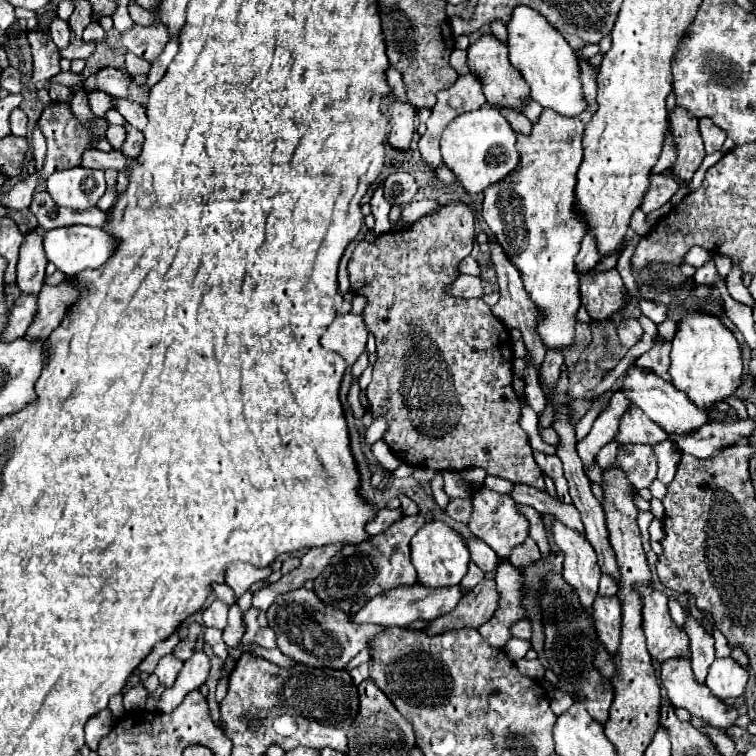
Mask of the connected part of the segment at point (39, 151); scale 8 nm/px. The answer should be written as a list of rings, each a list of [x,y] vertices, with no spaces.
[[[38,123],[36,124],[33,132],[32,132],[32,138],[30,140],[30,145],[32,147],[33,156],[36,161],[35,169],[41,169],[44,163],[45,155],[46,155],[46,142],[45,138],[38,126]]]

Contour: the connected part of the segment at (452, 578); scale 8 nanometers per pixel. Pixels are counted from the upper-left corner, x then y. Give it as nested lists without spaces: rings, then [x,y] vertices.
[[[428,521],[424,523],[418,533],[412,537],[412,565],[418,571],[418,583],[428,587],[446,587],[456,585],[466,575],[470,563],[470,551],[466,539],[456,529],[448,527],[442,521]]]

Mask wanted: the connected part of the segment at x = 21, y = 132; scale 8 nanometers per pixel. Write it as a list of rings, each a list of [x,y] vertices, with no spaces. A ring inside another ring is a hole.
[[[14,109],[12,115],[10,115],[10,129],[12,129],[12,135],[18,135],[18,137],[26,137],[26,131],[28,131],[28,117],[22,109]]]

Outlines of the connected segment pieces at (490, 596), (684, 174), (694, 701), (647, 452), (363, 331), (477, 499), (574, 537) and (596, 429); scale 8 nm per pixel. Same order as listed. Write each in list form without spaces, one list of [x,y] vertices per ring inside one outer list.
[[[482,579],[474,589],[462,597],[462,601],[456,605],[454,611],[434,619],[428,623],[424,629],[426,635],[440,635],[446,631],[456,631],[456,629],[466,629],[466,627],[478,627],[484,621],[488,621],[498,607],[498,593],[496,593],[496,583],[492,579]]]
[[[674,109],[670,115],[670,131],[678,147],[678,159],[672,165],[672,171],[674,175],[678,175],[680,181],[690,181],[706,155],[698,129],[698,119],[684,109]]]
[[[666,661],[662,665],[662,685],[666,687],[668,699],[674,707],[684,707],[690,715],[710,721],[718,729],[734,727],[738,709],[726,705],[710,693],[710,689],[694,679],[690,661]]]
[[[622,445],[616,463],[636,489],[648,487],[656,477],[656,457],[648,445]]]
[[[340,315],[322,335],[320,343],[330,351],[340,353],[348,365],[354,365],[358,355],[366,349],[366,339],[368,327],[362,315]]]
[[[480,489],[478,493],[474,493],[472,503],[474,503],[474,513],[472,513],[468,527],[478,539],[488,543],[496,551],[498,557],[508,557],[512,547],[516,547],[518,543],[522,543],[528,537],[528,521],[520,513],[516,513],[514,499],[502,497],[500,493]]]
[[[554,519],[552,523],[552,535],[556,545],[564,553],[562,575],[570,585],[574,585],[574,589],[578,589],[582,605],[592,611],[592,601],[598,593],[598,579],[602,575],[596,561],[596,551],[586,541],[586,535],[566,527],[558,519]]]
[[[618,391],[612,395],[612,401],[610,401],[610,407],[594,421],[592,425],[592,431],[582,439],[578,441],[578,453],[580,453],[580,459],[584,465],[592,465],[594,463],[594,457],[596,453],[614,439],[616,435],[616,429],[618,429],[618,417],[620,413],[626,409],[630,401]]]

